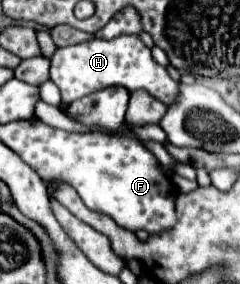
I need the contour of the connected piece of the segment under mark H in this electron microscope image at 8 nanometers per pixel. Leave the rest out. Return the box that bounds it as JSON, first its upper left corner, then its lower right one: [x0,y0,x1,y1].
[50,36,178,104]

